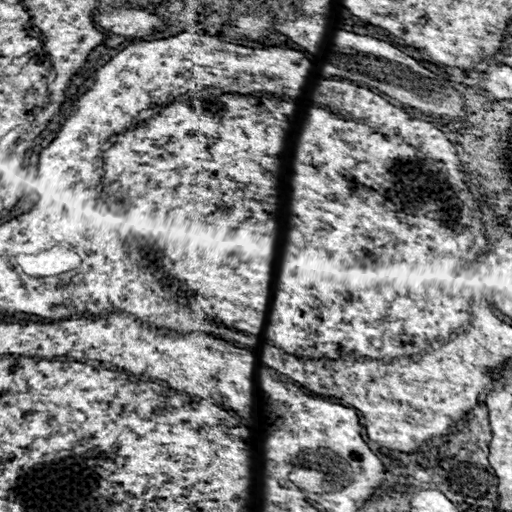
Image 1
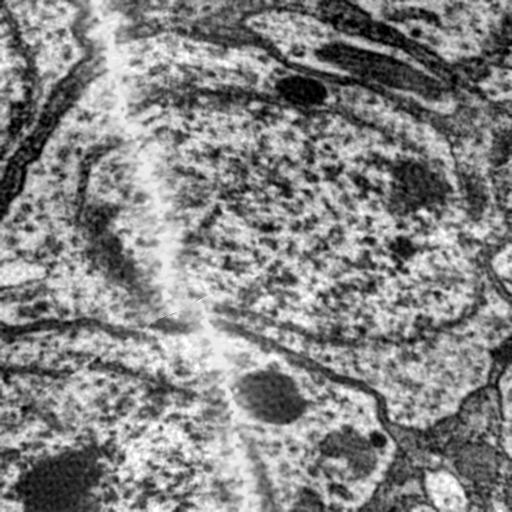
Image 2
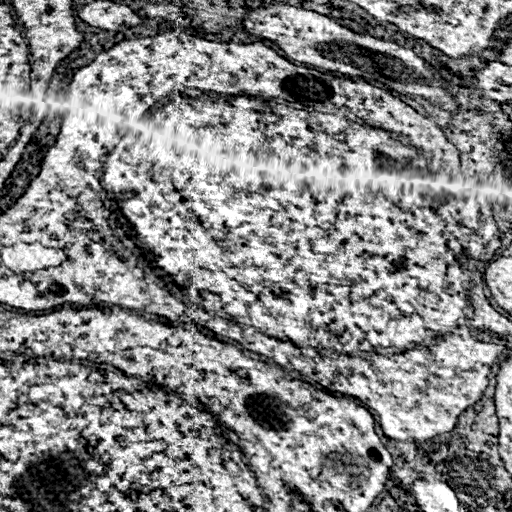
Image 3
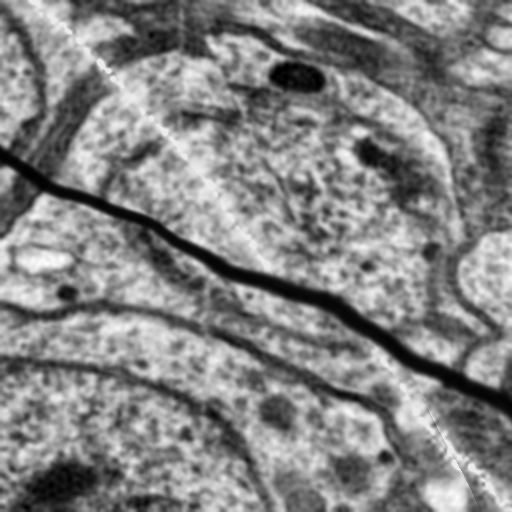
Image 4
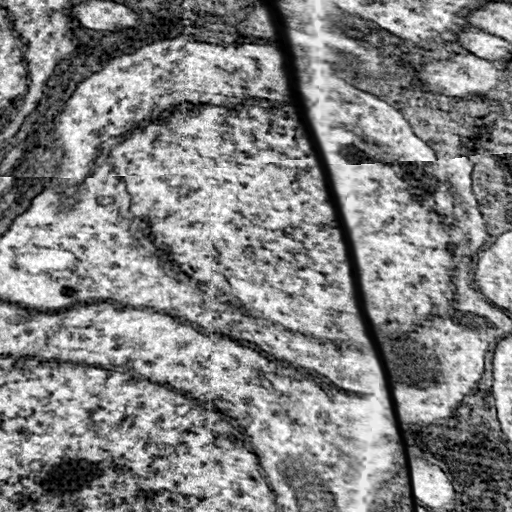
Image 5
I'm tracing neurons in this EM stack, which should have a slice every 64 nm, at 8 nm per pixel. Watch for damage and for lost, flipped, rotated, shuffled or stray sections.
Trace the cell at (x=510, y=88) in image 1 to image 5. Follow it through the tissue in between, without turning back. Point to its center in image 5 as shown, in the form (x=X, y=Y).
(x=464, y=74)

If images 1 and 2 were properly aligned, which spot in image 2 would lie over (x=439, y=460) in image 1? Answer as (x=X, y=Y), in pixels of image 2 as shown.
(x=452, y=444)

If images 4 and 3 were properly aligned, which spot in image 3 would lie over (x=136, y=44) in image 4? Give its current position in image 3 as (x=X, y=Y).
(x=132, y=28)

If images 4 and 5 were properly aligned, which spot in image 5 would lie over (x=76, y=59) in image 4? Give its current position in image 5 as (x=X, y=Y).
(x=62, y=38)

